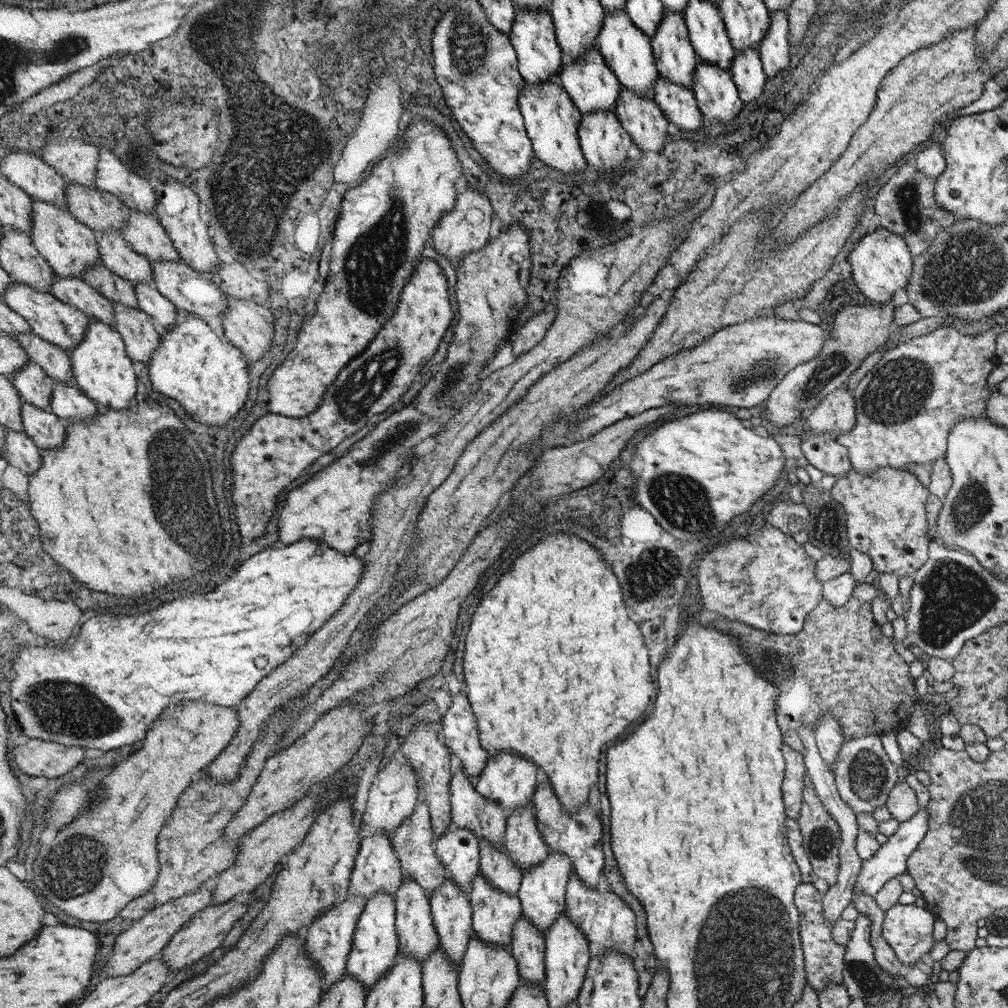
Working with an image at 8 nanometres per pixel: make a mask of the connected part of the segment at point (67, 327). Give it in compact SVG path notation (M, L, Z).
M13 282L11 286L7 286L7 290L3 292L1 300L11 308L15 310L17 314L21 314L27 324L31 326L31 332L45 338L47 342L53 342L57 344L61 350L65 352L73 352L85 338L85 332L87 332L87 326L89 326L89 318L77 310L75 306L71 304L65 304L61 300L57 300L51 292L41 292L41 290L35 290L35 288L29 288L27 284L19 284L19 282Z

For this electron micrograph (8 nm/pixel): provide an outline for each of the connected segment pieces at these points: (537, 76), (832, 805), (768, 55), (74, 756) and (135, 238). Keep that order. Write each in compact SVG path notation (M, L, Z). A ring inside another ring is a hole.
M515 6L515 20L513 30L509 32L509 40L517 52L519 62L519 74L527 84L539 84L545 80L557 80L561 66L565 66L565 56L561 46L555 38L555 24L549 10L529 10L523 6Z
M805 726L797 728L797 734L801 738L801 742L805 742L805 752L803 752L803 762L805 762L805 772L807 776L811 778L811 784L815 786L815 794L819 796L821 804L825 806L825 812L829 812L829 816L833 816L833 820L839 824L841 832L843 832L843 838L841 838L841 876L837 880L837 884L829 886L829 890L825 892L825 898L823 898L823 910L825 910L825 920L827 922L837 922L841 918L841 912L851 904L851 898L853 898L853 888L855 888L855 882L857 882L857 874L859 874L859 868L861 868L861 858L855 850L855 838L859 834L859 826L857 826L857 816L855 812L839 798L839 792L837 792L837 786L835 786L835 778L833 774L829 772L827 764L823 762L823 758L819 756L819 750L817 750L817 742L815 742L815 732L813 730L807 730Z
M769 12L771 26L769 34L759 46L761 62L765 64L765 76L775 76L777 72L783 72L789 68L789 50L787 50L787 22L785 12Z
M31 738L27 744L21 744L11 750L11 756L17 768L27 776L45 776L57 778L75 768L83 758L85 750L81 746L63 746L57 742L43 742Z
M129 208L129 218L121 230L129 248L153 262L181 262L177 250L173 248L167 232L151 212L139 212Z

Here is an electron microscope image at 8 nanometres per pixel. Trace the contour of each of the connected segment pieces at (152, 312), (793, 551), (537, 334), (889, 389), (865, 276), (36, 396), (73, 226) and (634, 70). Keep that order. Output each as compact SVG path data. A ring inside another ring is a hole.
M135 282L135 294L137 294L137 308L153 318L159 332L175 324L175 318L177 318L175 304L169 302L161 292L157 292L153 282L147 282L147 284Z
M765 524L743 540L731 540L721 548L707 552L697 566L697 586L705 612L715 612L731 622L741 622L761 632L777 636L797 636L819 606L821 578L815 574L815 562L807 558L803 546Z
M551 300L541 314L529 318L529 320L513 334L513 338L511 338L511 348L513 348L513 352L511 352L511 354L517 358L517 356L525 354L527 350L535 348L537 344L541 344L541 340L543 340L545 334L549 332L549 328L551 328L551 324L553 324L555 318L557 318L555 300Z
M941 326L925 336L901 342L899 346L887 350L875 368L867 372L867 376L863 376L855 386L855 426L837 438L831 434L813 434L807 430L801 434L801 452L811 466L835 478L843 478L849 470L857 470L861 474L871 474L885 466L905 470L907 464L925 464L929 470L933 462L945 458L947 436L953 426L967 418L987 416L987 400L991 392L987 378L1001 364L995 350L997 332L991 330L981 334L959 334L953 328Z
M873 224L871 232L867 232L861 240L853 242L849 250L845 250L845 258L849 260L855 286L871 302L889 302L899 288L907 288L907 282L913 272L913 258L901 236L877 224Z
M27 362L13 378L11 384L17 388L21 400L37 406L39 410L51 408L51 396L55 388L55 380L47 376L47 372L37 362Z
M33 198L33 230L29 236L39 254L45 258L45 262L53 268L53 274L57 276L73 276L83 280L85 270L91 268L91 264L97 266L101 262L97 234L89 226L79 222L67 208L61 208L57 204Z
M623 8L615 10L615 12L605 10L605 24L601 28L601 34L595 40L595 48L603 56L605 64L609 66L609 70L615 74L615 78L625 88L641 94L643 98L653 96L653 84L659 78L659 72L657 72L657 62L655 62L655 56L653 56L653 48L651 48L651 38L645 36L631 22L629 14Z

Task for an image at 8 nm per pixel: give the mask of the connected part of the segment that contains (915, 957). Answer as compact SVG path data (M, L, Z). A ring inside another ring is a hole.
M895 904L885 912L881 936L893 948L903 968L913 966L933 948L933 922L935 916L929 908L917 908L915 904Z

